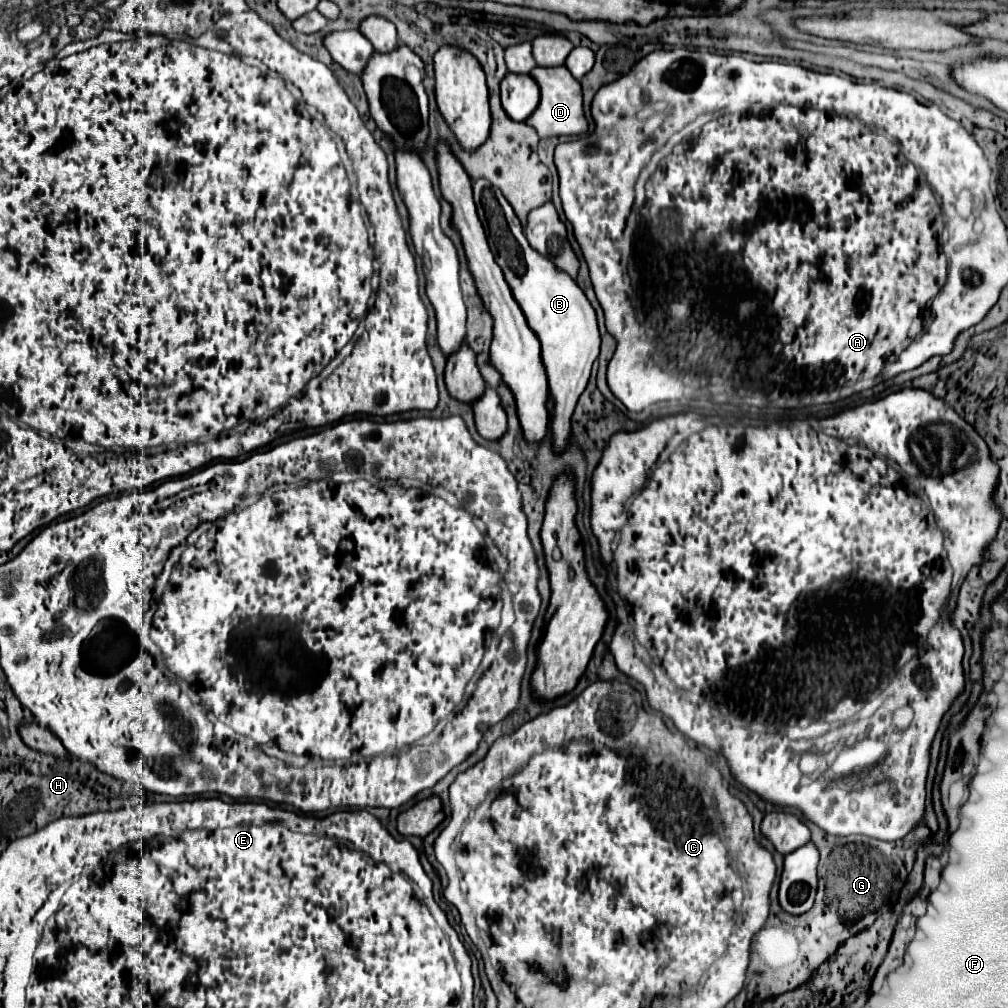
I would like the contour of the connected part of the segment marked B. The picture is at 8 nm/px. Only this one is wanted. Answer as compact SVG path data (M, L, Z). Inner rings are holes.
M477 180L473 184L473 196L493 256L497 258L497 264L501 266L505 280L509 282L513 296L517 298L527 318L529 328L537 334L541 342L541 358L549 378L549 392L555 402L551 428L553 436L557 438L557 452L561 452L571 432L573 410L581 392L587 386L591 366L599 356L601 338L597 330L595 310L583 290L567 274L561 274L545 256L537 254L529 246L519 218L515 216L511 204L505 200L501 190L489 186L489 182L485 180Z

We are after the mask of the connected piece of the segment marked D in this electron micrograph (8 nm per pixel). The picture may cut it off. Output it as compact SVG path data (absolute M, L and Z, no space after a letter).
M565 66L533 68L531 76L535 78L535 82L541 88L541 102L539 102L537 110L531 114L531 118L525 122L537 130L539 138L585 134L589 130L589 122L585 118L585 110L583 110L581 84L569 74L569 70Z

